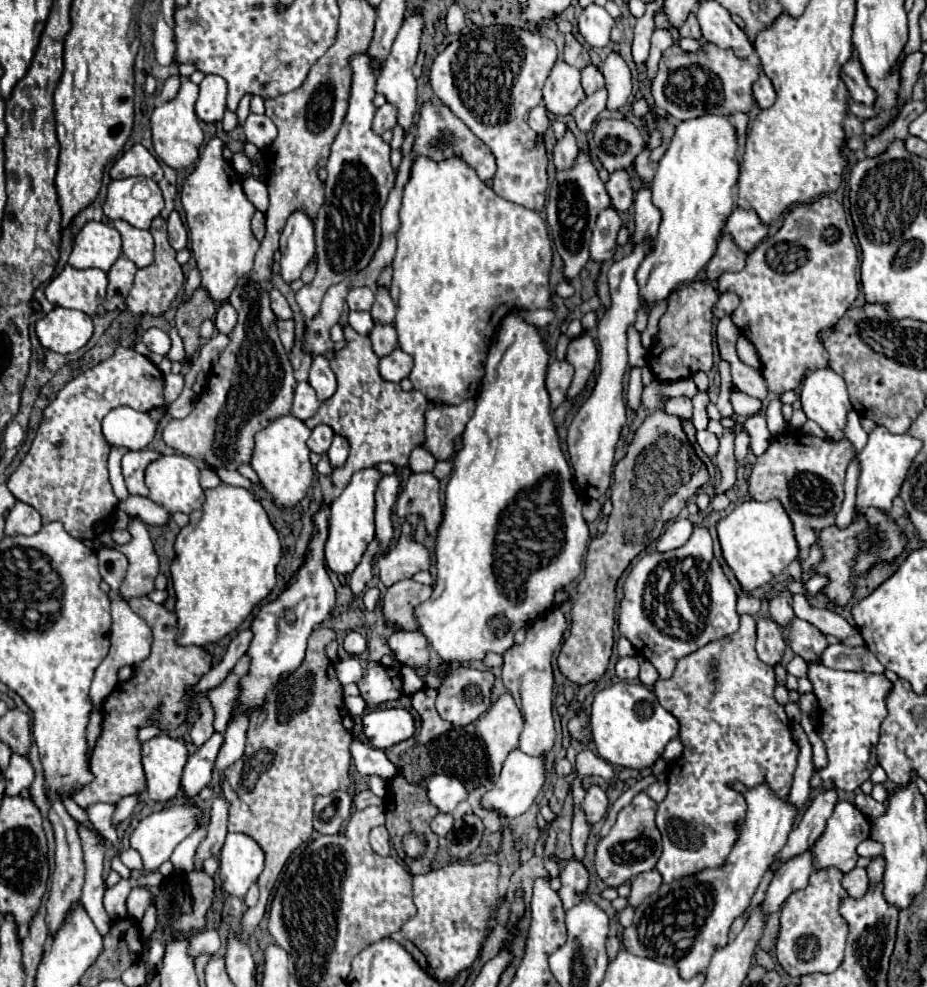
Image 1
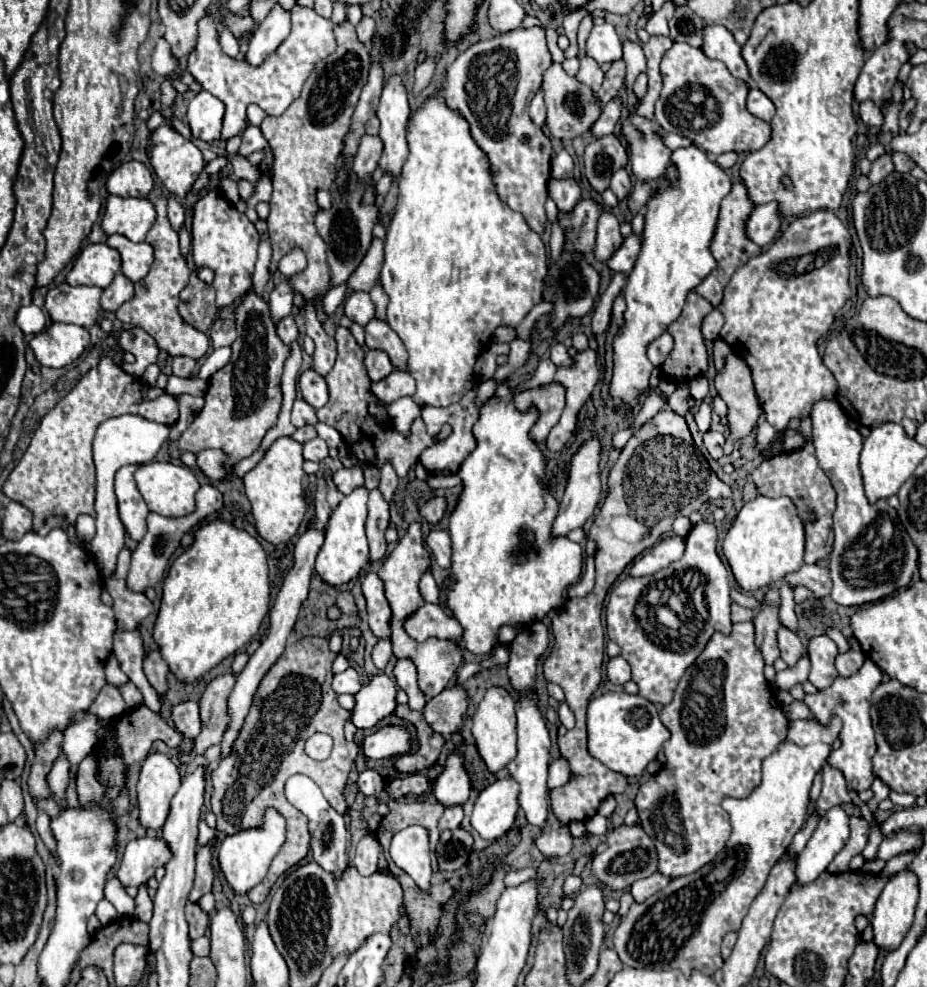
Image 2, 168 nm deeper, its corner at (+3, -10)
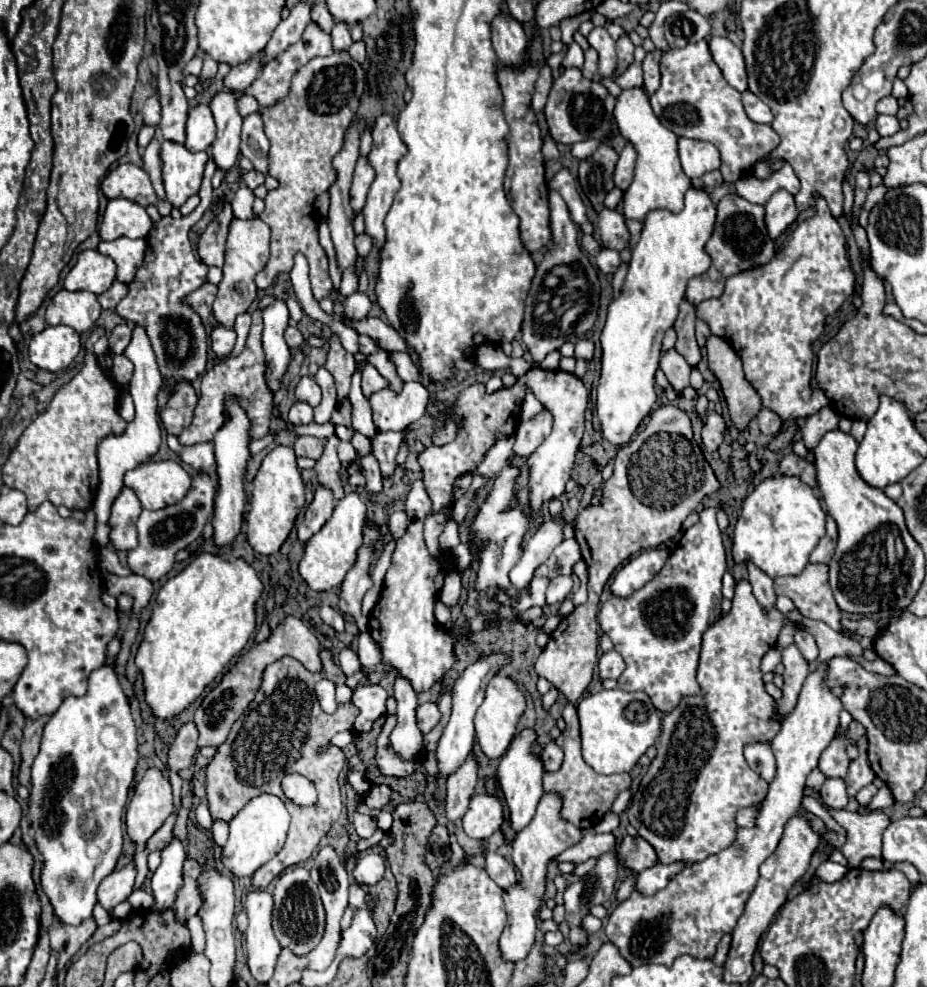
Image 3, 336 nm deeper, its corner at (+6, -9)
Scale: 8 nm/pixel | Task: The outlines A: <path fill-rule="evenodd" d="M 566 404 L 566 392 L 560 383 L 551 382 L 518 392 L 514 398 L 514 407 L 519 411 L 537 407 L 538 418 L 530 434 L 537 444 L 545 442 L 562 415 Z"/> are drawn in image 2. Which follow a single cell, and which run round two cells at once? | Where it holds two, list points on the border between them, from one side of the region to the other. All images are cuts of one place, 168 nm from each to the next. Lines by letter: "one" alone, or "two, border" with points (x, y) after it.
A: one

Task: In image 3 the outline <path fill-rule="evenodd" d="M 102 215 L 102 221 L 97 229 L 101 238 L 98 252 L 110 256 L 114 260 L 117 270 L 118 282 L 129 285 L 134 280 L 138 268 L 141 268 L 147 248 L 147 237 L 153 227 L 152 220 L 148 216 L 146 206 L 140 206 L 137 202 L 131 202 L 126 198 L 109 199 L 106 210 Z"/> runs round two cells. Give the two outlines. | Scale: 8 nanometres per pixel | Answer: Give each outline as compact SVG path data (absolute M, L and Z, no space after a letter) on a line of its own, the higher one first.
M126 198L109 199L102 221L97 229L101 241L116 240L120 237L147 239L153 227L146 206Z
M120 237L116 240L101 241L97 250L114 260L117 267L115 280L129 285L143 264L146 248L147 239Z

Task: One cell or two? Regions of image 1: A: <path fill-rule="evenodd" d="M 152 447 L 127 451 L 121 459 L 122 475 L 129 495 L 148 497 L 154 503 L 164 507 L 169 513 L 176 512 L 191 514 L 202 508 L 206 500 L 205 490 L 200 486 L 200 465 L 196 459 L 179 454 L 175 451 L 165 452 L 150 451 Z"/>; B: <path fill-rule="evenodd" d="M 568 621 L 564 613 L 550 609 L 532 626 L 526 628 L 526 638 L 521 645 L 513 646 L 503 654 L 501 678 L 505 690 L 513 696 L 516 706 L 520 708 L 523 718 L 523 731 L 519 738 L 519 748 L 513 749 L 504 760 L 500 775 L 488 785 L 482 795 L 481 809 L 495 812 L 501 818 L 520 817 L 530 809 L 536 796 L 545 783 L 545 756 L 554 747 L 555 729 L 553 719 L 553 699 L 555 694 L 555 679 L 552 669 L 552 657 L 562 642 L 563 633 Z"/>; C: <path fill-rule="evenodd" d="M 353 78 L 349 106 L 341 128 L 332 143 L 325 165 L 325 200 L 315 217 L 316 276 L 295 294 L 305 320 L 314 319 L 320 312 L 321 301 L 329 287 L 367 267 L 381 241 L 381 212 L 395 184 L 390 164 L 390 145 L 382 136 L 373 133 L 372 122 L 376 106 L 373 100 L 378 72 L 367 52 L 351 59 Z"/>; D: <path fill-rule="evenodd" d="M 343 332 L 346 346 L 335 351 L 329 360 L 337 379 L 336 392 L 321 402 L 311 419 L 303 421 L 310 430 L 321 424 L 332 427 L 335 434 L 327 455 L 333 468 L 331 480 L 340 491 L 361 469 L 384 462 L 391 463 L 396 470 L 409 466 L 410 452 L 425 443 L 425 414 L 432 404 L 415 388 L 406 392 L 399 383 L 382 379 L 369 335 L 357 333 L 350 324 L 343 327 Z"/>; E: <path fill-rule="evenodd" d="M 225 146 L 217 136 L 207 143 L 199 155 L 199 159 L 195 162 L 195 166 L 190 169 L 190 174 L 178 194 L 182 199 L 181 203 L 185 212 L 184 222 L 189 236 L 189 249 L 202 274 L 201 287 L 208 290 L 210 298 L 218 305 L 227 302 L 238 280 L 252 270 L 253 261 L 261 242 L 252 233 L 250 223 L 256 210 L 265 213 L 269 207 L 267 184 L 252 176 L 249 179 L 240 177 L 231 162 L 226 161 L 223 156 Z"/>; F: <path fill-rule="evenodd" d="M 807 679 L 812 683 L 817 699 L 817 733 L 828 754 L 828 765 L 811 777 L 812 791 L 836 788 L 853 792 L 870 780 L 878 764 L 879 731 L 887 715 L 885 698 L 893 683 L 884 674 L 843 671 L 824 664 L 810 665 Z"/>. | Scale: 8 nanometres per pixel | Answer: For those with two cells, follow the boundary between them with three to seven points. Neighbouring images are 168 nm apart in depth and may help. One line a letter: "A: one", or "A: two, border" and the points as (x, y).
A: two, border (162, 452), (144, 469), (144, 483), (148, 489), (148, 496)
B: two, border (519, 748), (521, 752), (529, 755), (544, 756)
C: one
D: two, border (335, 434), (339, 433), (347, 441), (348, 453), (343, 463), (333, 468)
E: two, border (243, 179), (241, 181), (243, 194), (256, 209)
F: one

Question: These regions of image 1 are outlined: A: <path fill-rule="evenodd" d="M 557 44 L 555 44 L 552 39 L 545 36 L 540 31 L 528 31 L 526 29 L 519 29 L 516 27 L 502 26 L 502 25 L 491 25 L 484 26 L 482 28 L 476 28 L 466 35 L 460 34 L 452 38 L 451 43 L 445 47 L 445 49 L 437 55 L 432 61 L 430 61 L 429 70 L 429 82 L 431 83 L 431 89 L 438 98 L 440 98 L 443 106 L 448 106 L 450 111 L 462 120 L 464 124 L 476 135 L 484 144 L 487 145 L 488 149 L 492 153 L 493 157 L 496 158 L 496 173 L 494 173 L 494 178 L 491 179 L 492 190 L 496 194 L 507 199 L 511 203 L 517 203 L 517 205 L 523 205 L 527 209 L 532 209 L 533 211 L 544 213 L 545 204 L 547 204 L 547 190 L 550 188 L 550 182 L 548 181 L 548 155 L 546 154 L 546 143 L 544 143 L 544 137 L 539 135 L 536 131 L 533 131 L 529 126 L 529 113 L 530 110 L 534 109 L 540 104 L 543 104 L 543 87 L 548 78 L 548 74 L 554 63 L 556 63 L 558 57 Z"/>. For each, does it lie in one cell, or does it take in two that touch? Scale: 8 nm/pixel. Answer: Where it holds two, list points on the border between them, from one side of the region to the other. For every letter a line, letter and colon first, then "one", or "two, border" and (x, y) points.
A: one

